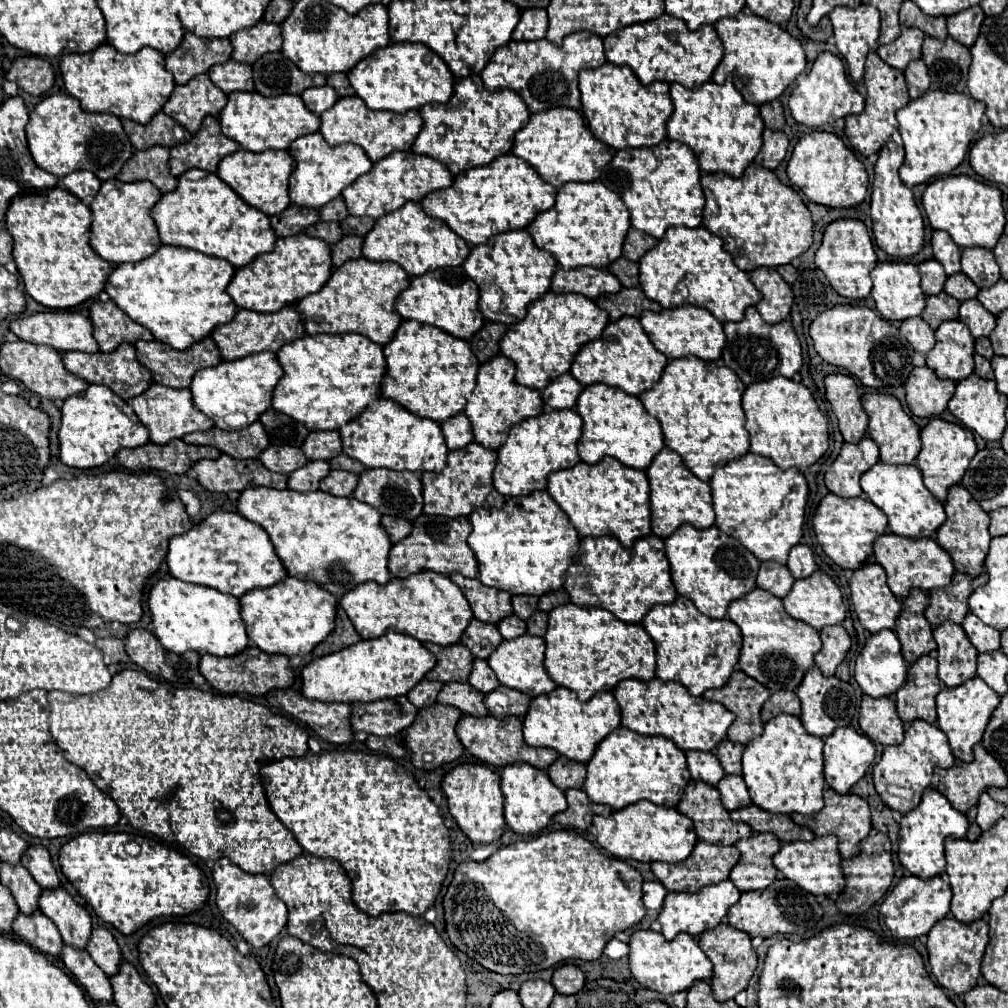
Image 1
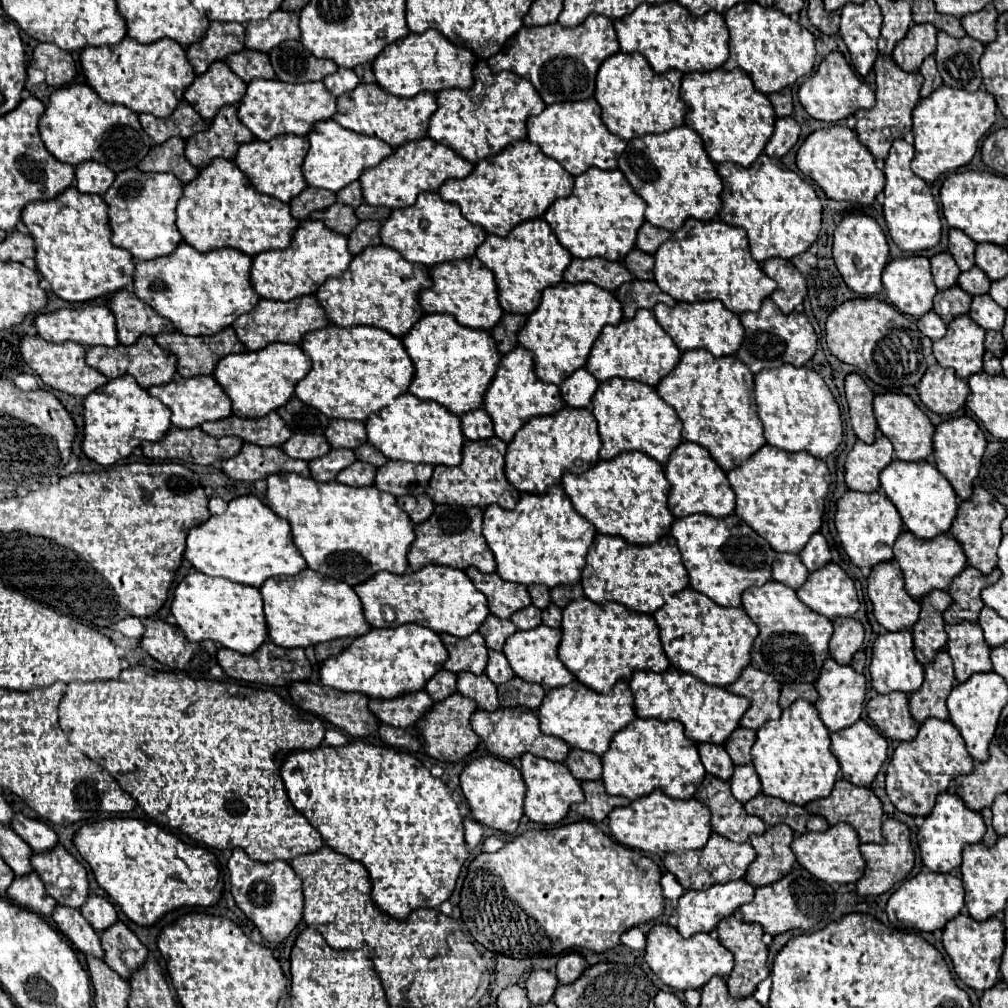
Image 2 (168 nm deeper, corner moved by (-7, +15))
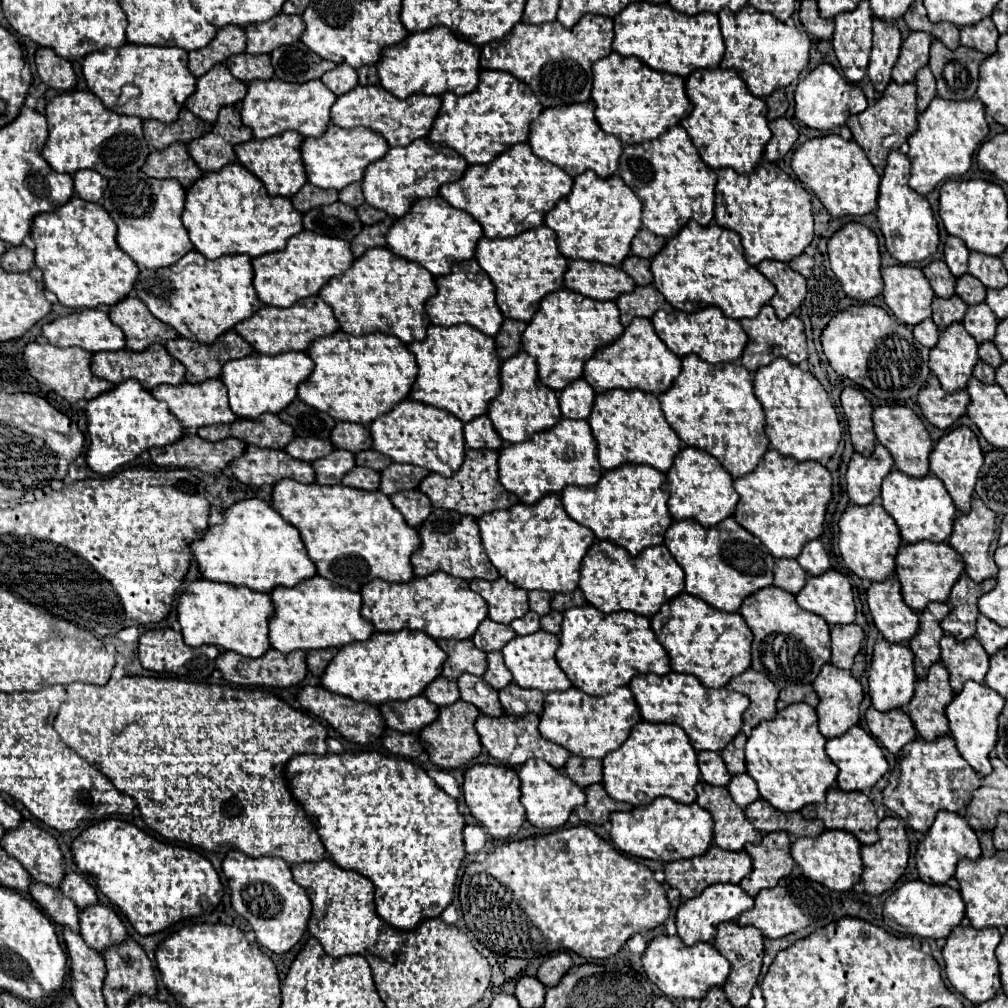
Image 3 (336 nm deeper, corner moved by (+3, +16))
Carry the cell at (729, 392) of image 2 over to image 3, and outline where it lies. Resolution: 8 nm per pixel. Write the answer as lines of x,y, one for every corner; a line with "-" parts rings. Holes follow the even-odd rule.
684,356
676,384
664,396
658,396
658,400
668,424
684,446
712,454
734,478
750,474
768,450
764,410
754,396
752,376
740,364
728,362
712,366
698,356

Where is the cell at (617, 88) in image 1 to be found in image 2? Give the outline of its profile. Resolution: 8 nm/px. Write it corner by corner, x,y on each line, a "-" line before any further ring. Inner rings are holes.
618,51
598,69
594,99
602,107
602,121
608,129
620,139
630,141
648,133
664,133
684,123
686,105
680,99
680,81
680,71
666,71
658,75
640,53

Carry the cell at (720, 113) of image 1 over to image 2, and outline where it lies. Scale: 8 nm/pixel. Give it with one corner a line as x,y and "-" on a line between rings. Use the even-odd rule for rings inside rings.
720,67
706,73
686,73
680,95
688,105
684,121
702,137
704,149
714,163
732,161
750,167
764,151
764,145
774,131
776,115
768,95
754,89
750,77
742,69
724,71

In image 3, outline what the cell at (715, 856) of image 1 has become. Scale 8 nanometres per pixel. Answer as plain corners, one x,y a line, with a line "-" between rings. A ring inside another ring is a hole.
712,844
708,848
708,852
704,856
698,858
690,858
690,860
676,860
676,862
668,862
664,864
664,874
666,874
666,882
680,890
682,898
694,898
698,894
702,894
704,888
718,884
718,882
730,882
730,884
738,884
744,876
748,876
752,872
752,860
750,856
740,850
740,852
728,852
718,848
716,844

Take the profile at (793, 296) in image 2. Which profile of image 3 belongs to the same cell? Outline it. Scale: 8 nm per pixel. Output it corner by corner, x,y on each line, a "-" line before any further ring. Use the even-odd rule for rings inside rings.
764,260
758,270
774,284
776,294
770,300
770,306
776,310
776,316
784,320
794,314
806,298
806,278
794,272
788,264
776,260

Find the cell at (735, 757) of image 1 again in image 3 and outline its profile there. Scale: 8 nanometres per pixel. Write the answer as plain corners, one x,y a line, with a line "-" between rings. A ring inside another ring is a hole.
740,732
724,750
722,750
722,758
728,766
728,772
732,776
736,774
744,774
746,772
746,760
744,760
744,744
746,744
746,734

